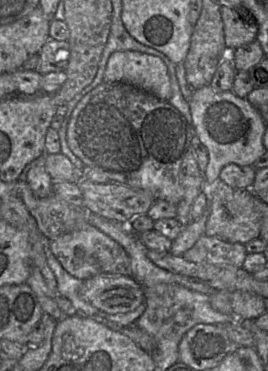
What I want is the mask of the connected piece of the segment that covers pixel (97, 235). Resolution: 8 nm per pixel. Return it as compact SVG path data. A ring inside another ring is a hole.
M91 224L79 228L49 242L50 251L70 275L81 280L100 274L131 275L129 256L118 242Z

